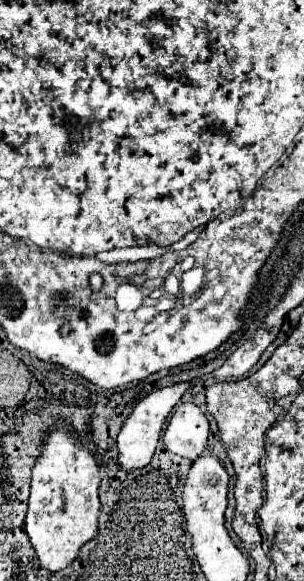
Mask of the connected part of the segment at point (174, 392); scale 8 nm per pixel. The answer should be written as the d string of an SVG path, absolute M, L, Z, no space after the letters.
M190 382L168 385L168 387L162 387L162 389L156 389L156 391L148 393L144 399L140 399L136 403L136 407L132 409L130 417L126 419L126 423L124 423L124 427L118 435L118 451L120 451L118 463L122 465L124 471L134 471L134 469L140 469L140 467L150 463L150 459L154 455L154 449L156 449L156 443L160 439L160 433L162 433L162 423L166 421L168 413L174 409L174 405L180 401L180 397L191 386Z

